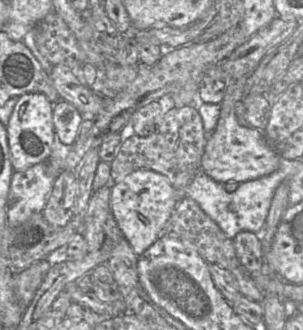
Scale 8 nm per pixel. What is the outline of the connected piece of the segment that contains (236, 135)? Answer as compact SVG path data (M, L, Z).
M249 75L231 80L220 103L221 112L218 123L208 134L204 153L201 158L201 170L219 183L230 181L243 183L269 175L279 167L280 156L269 146L264 132L250 126L241 125L236 118L236 103L242 101L244 88Z

